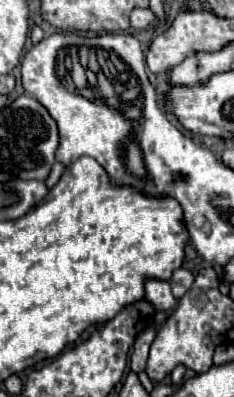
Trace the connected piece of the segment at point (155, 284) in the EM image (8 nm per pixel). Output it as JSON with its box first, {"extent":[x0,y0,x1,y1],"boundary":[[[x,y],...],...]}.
{"extent":[146,280,178,312],"boundary":[[[148,280],[146,282],[146,300],[152,302],[152,306],[158,312],[170,312],[178,304],[178,300],[174,298],[174,294],[170,290],[170,284],[160,282],[160,280]]]}

